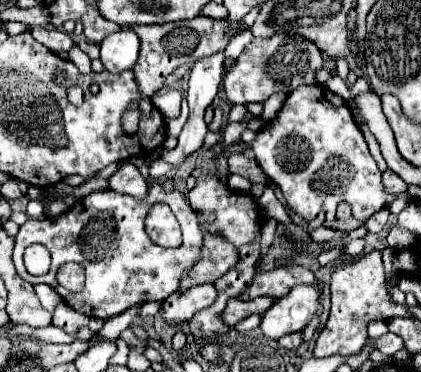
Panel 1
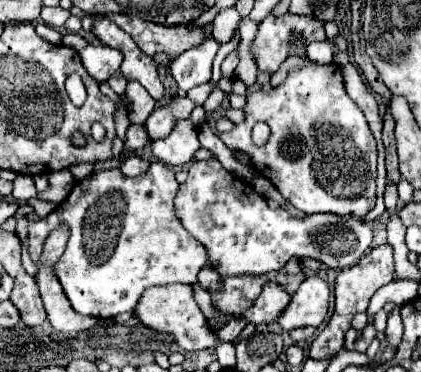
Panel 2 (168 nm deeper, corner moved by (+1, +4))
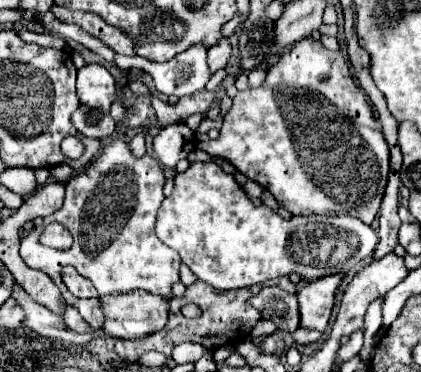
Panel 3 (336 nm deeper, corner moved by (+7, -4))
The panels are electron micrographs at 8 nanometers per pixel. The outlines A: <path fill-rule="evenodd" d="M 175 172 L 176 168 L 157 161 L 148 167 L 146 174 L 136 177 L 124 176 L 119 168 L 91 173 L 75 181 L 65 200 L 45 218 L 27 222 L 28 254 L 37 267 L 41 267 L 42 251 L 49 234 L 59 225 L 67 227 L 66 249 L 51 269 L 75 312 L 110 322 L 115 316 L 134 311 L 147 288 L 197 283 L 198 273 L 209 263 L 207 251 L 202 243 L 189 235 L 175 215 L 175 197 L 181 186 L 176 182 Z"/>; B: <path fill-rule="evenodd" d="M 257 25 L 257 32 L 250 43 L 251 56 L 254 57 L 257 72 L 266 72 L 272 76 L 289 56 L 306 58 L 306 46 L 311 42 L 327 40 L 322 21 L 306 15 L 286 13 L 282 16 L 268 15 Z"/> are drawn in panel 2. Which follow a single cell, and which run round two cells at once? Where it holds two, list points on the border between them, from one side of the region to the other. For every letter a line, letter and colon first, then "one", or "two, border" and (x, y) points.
A: one
B: one

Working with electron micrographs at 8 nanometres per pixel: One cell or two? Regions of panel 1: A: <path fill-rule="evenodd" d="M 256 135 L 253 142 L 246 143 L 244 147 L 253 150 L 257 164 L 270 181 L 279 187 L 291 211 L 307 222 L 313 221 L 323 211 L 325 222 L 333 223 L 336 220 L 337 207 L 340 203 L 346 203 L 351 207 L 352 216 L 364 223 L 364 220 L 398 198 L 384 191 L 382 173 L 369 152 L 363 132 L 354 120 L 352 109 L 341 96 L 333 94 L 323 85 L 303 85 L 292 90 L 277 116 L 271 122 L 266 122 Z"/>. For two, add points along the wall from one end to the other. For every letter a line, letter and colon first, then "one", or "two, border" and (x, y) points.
A: one

